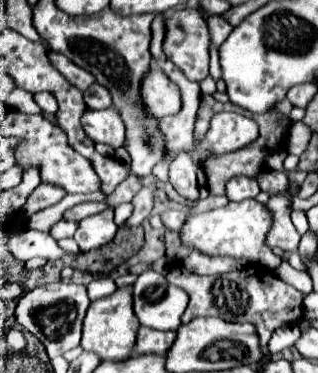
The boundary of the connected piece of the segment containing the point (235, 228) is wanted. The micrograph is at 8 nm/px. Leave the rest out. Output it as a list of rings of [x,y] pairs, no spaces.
[[[246,199],[240,203],[228,203],[222,209],[214,209],[200,215],[190,215],[182,227],[182,241],[186,245],[194,245],[194,249],[206,255],[230,255],[230,257],[246,257],[250,263],[266,265],[268,269],[276,269],[280,259],[266,245],[266,233],[272,227],[272,213],[266,205],[256,199]]]

